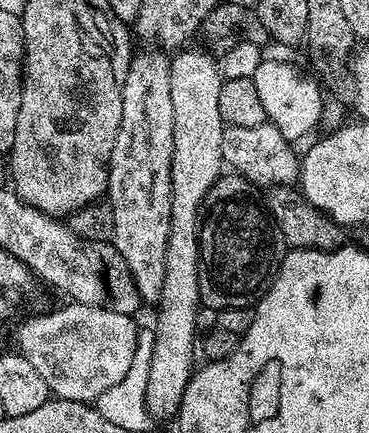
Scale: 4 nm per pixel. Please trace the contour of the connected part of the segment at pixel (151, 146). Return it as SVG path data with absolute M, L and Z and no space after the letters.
M134 59L129 65L123 86L123 114L109 160L107 199L111 210L117 208L117 222L113 225L111 243L117 247L127 270L133 275L142 301L156 302L161 298L163 270L167 258L167 238L171 234L171 158L175 146L175 113L171 110L171 78L169 60Z

